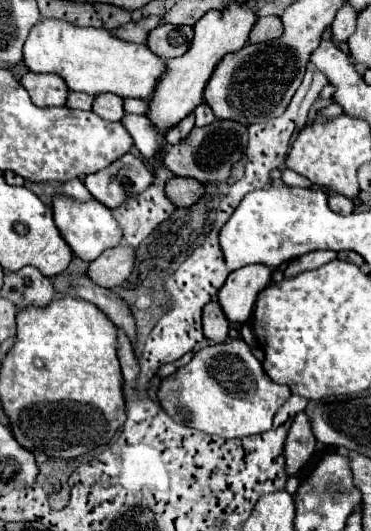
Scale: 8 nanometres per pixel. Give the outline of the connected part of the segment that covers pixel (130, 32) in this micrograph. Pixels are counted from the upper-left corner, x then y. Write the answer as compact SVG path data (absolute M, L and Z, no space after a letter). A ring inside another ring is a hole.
M147 16L147 18L141 18L139 22L129 22L121 28L117 28L113 32L113 36L117 36L119 40L125 40L125 42L147 42L147 34L149 30L157 28L161 22L161 18L157 16Z

